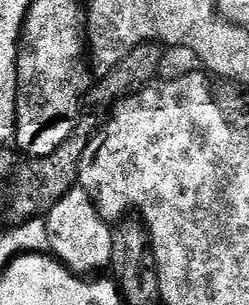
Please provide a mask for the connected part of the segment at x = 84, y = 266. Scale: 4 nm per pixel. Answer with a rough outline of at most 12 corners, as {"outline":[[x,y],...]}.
{"outline":[[89,192],[46,215],[50,253],[80,276],[111,265],[112,227]]}

